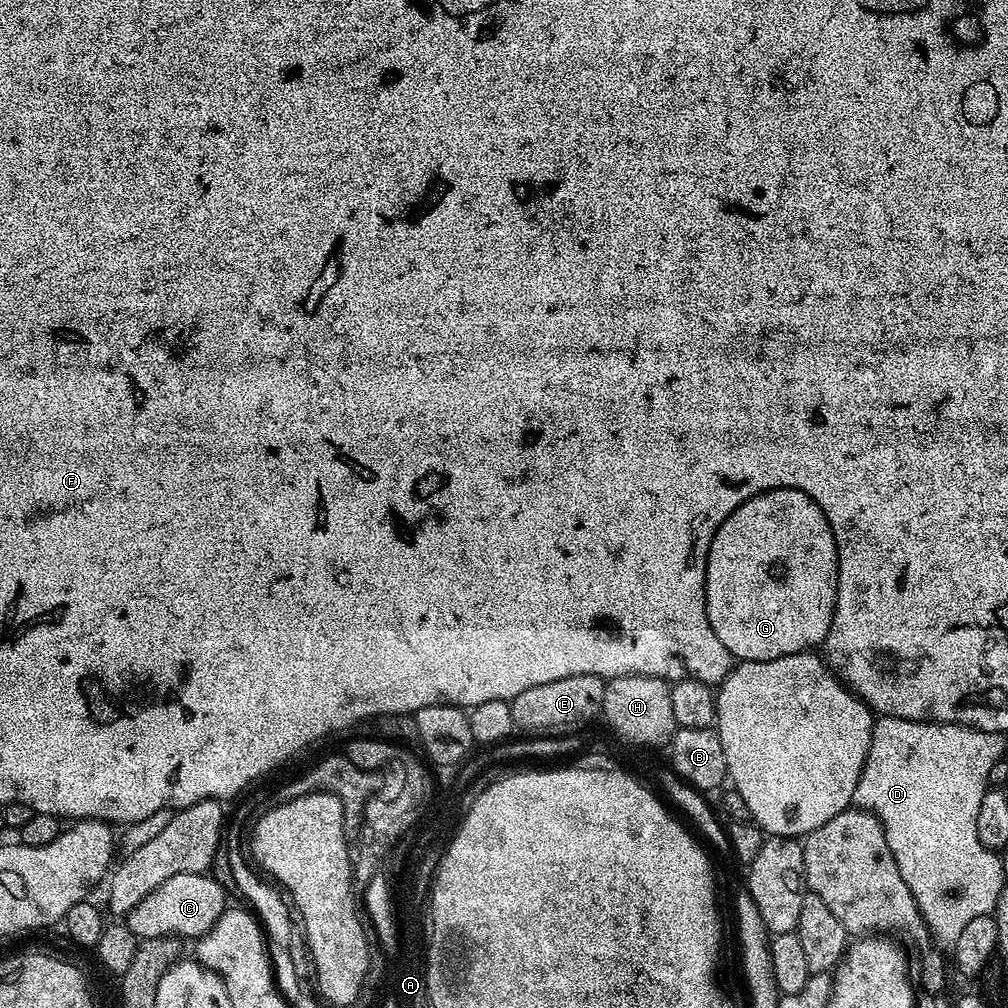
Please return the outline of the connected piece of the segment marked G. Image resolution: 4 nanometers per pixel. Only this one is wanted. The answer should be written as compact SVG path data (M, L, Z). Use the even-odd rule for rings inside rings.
M775 488L762 492L752 499L736 507L718 526L714 538L710 542L710 550L706 558L706 614L710 618L710 626L714 634L718 634L718 642L726 646L726 650L737 661L770 662L774 658L786 658L786 654L811 652L819 649L828 636L828 631L836 609L838 594L838 550L834 542L834 534L830 530L830 522L822 512L821 507L809 495L803 494L797 488ZM776 567L780 567L781 576L776 576Z

